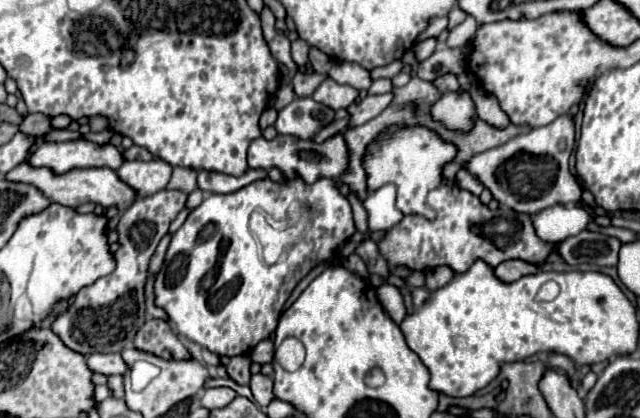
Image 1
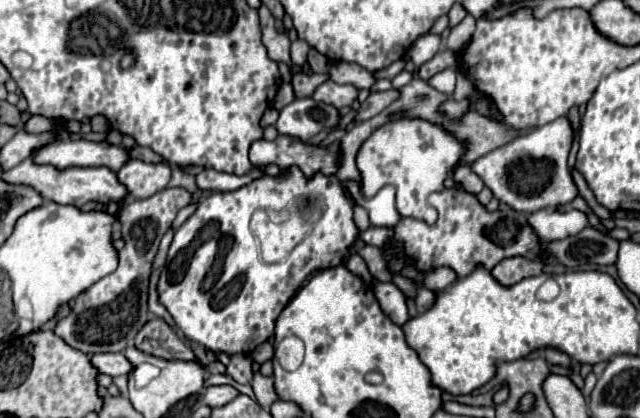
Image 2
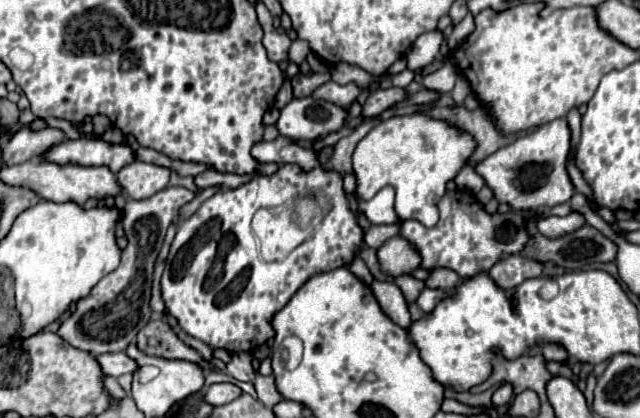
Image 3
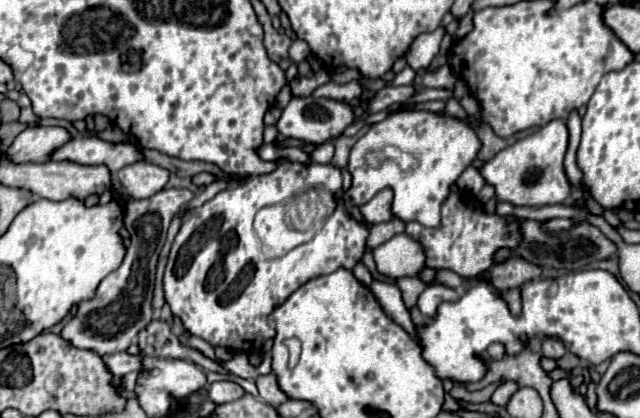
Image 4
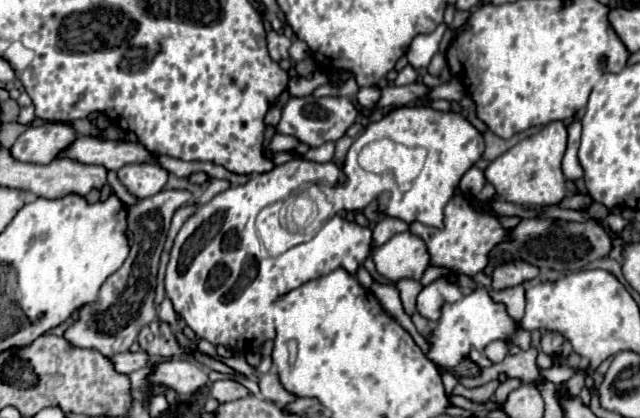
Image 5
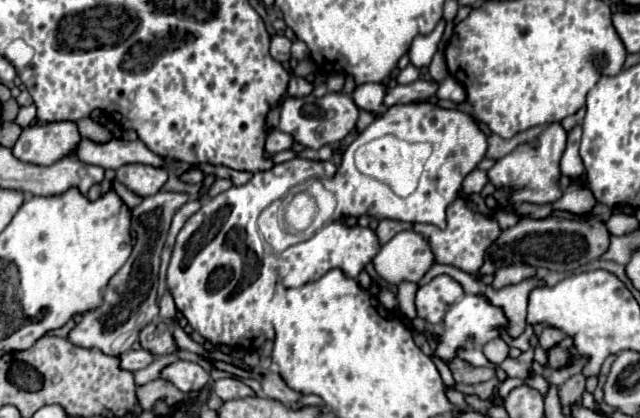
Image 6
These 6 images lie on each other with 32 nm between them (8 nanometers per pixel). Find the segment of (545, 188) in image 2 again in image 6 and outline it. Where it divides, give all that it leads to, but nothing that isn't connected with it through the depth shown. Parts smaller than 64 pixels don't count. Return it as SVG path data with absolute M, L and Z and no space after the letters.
M554 122L550 126L546 126L546 130L532 142L524 142L520 146L516 146L510 154L502 156L496 160L496 164L488 170L488 180L492 180L492 184L500 190L508 190L510 192L510 200L512 202L528 202L528 204L552 204L562 196L562 188L560 188L560 158L564 154L566 148L566 130L562 128L560 122Z

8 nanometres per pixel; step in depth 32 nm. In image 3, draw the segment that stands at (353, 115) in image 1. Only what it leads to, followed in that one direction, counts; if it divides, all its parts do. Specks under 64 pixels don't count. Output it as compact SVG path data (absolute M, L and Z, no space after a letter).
M388 88L388 90L374 90L370 92L370 96L366 98L364 106L362 106L362 118L372 118L382 114L384 110L388 110L392 104L402 102L404 100L404 90L402 88Z

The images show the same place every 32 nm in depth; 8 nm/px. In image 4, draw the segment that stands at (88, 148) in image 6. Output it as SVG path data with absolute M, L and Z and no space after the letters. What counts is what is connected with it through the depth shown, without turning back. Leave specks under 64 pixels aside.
M78 136L68 140L68 144L56 148L50 160L56 160L56 162L68 160L68 162L88 164L88 166L104 164L110 168L110 172L118 172L120 168L142 160L142 154L136 146L128 142L112 144L112 142L100 140L98 136Z

